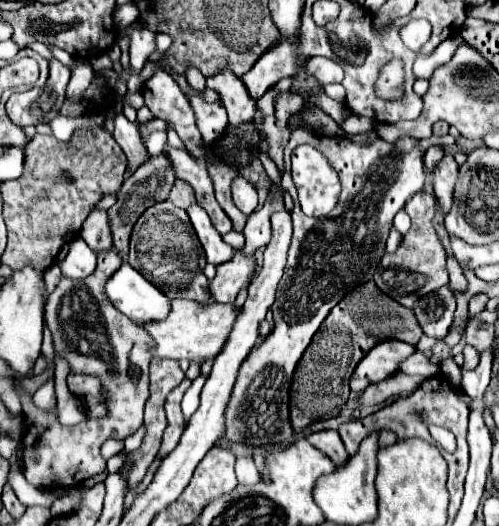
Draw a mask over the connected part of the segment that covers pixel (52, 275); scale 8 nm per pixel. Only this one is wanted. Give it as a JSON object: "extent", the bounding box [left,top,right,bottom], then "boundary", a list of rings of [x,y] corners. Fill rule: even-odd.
{"extent":[44,264,61,305],"boundary":[[[54,264],[53,266],[45,270],[44,282],[46,285],[46,293],[44,293],[44,305],[46,304],[50,293],[52,293],[52,291],[54,291],[54,289],[56,288],[56,285],[58,284],[61,276],[61,270],[59,266],[57,266],[57,264]]]}

